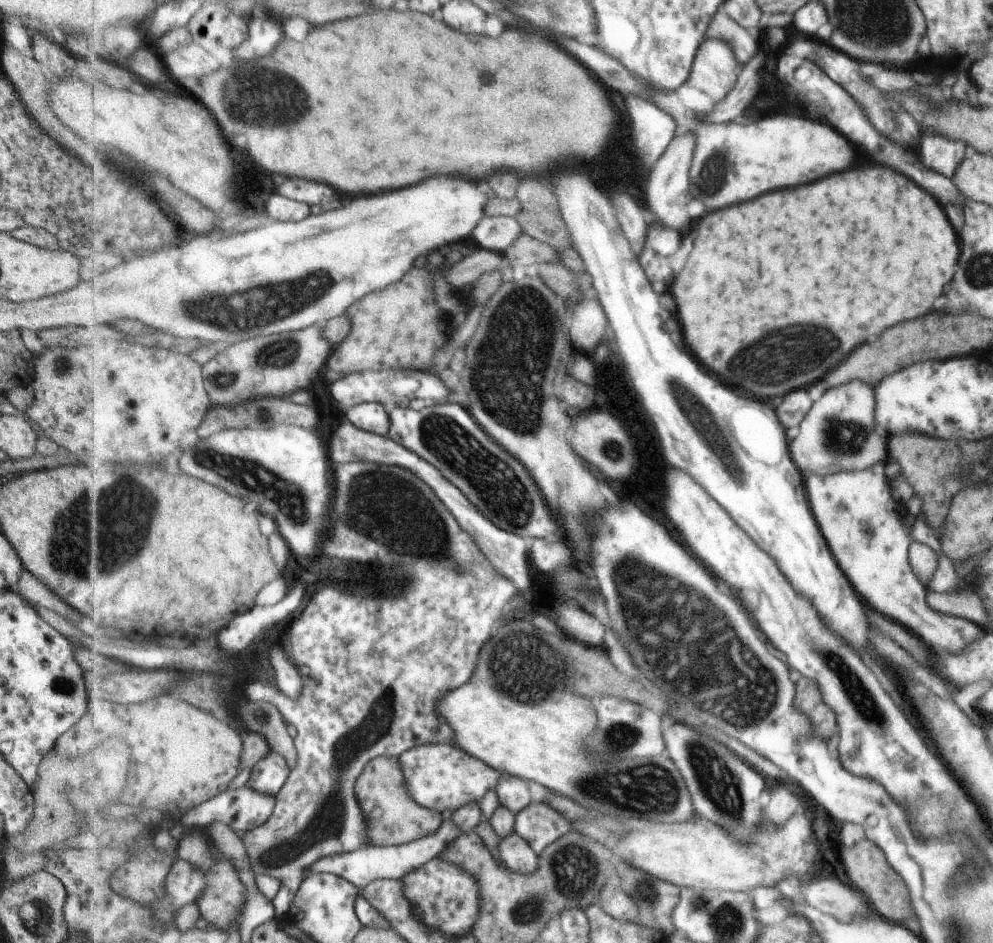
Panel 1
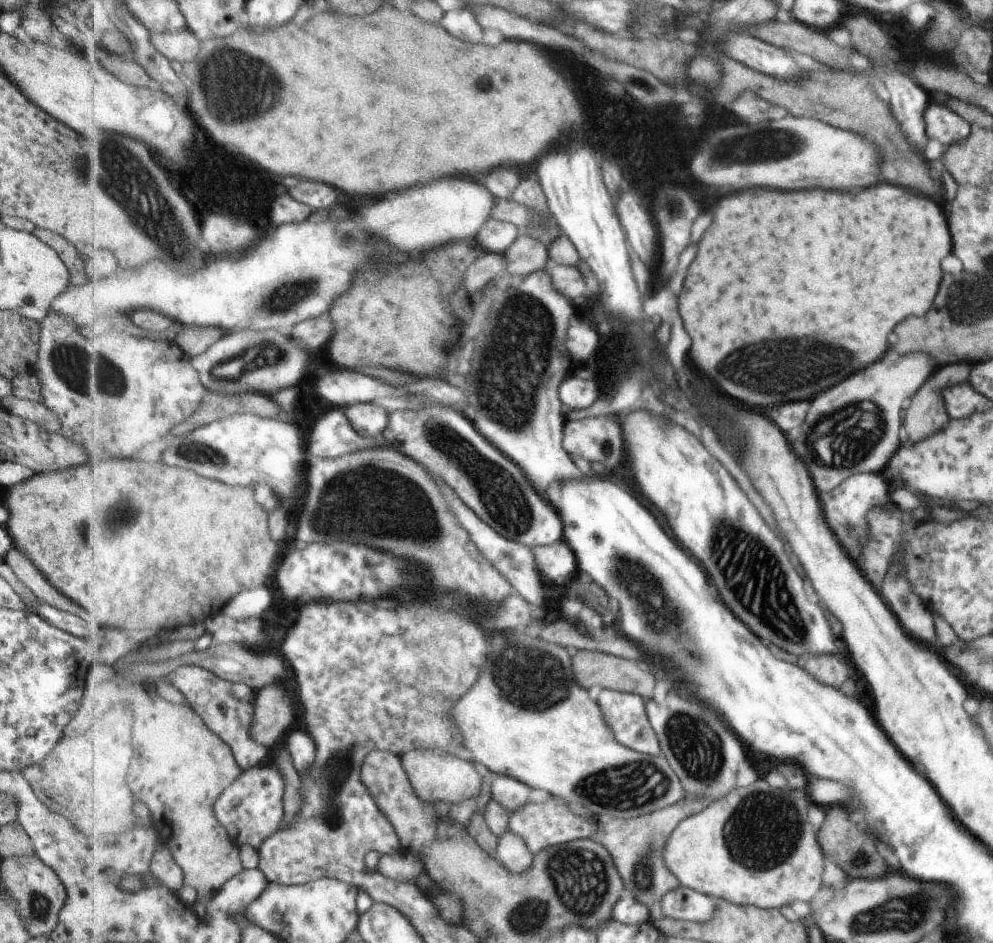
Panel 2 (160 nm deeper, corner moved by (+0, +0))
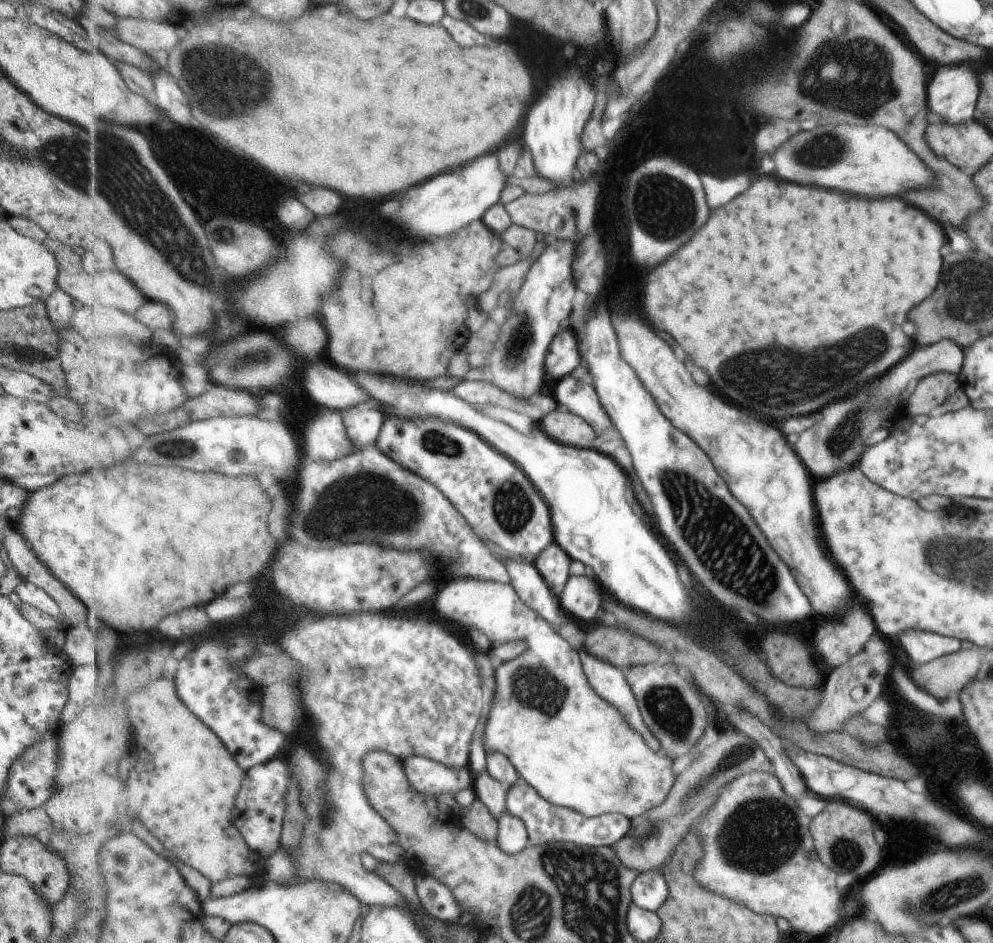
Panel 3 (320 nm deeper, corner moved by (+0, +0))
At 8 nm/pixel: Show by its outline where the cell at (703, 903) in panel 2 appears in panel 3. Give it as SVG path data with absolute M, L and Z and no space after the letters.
M643 871L632 886L632 900L639 908L658 911L667 900L667 881L657 871Z

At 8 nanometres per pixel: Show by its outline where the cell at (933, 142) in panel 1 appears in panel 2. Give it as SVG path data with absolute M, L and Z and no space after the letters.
M932 97L922 112L922 119L925 121L926 136L939 141L941 146L956 144L970 132L969 126L972 126L959 118L956 111L951 112L943 102L933 102Z

